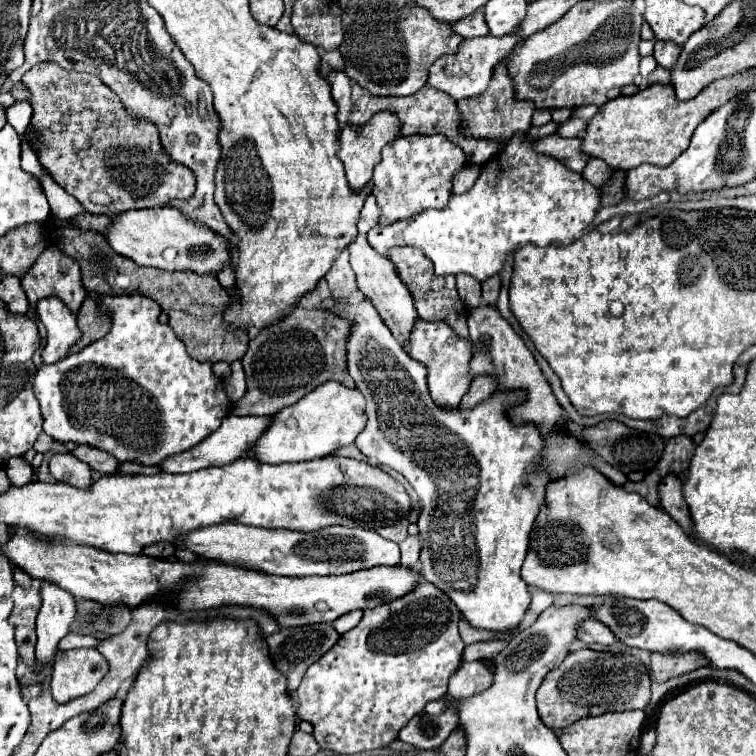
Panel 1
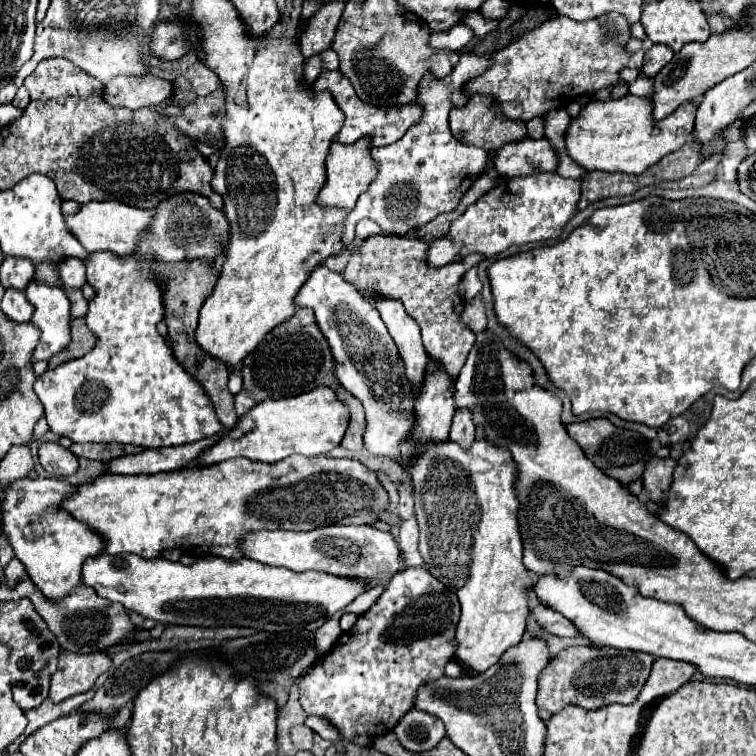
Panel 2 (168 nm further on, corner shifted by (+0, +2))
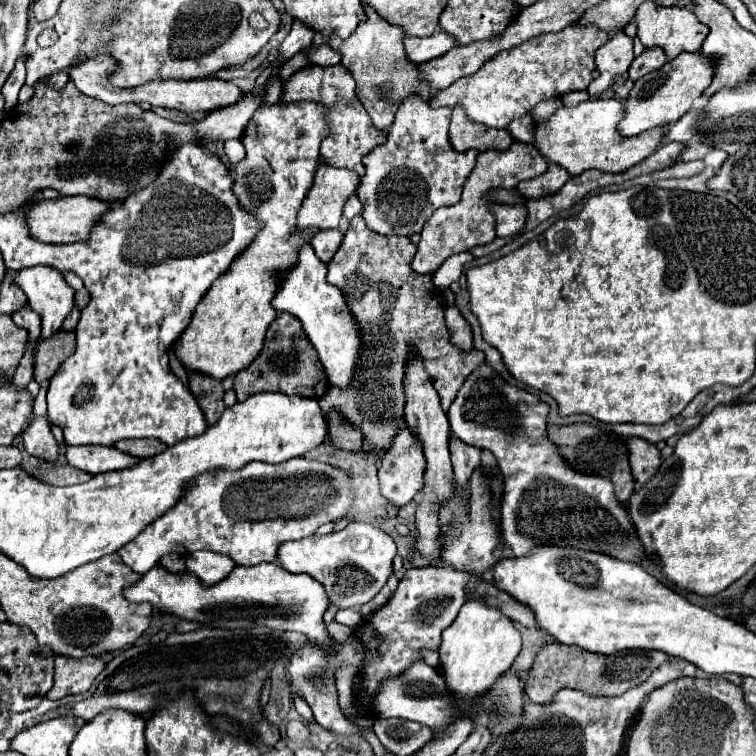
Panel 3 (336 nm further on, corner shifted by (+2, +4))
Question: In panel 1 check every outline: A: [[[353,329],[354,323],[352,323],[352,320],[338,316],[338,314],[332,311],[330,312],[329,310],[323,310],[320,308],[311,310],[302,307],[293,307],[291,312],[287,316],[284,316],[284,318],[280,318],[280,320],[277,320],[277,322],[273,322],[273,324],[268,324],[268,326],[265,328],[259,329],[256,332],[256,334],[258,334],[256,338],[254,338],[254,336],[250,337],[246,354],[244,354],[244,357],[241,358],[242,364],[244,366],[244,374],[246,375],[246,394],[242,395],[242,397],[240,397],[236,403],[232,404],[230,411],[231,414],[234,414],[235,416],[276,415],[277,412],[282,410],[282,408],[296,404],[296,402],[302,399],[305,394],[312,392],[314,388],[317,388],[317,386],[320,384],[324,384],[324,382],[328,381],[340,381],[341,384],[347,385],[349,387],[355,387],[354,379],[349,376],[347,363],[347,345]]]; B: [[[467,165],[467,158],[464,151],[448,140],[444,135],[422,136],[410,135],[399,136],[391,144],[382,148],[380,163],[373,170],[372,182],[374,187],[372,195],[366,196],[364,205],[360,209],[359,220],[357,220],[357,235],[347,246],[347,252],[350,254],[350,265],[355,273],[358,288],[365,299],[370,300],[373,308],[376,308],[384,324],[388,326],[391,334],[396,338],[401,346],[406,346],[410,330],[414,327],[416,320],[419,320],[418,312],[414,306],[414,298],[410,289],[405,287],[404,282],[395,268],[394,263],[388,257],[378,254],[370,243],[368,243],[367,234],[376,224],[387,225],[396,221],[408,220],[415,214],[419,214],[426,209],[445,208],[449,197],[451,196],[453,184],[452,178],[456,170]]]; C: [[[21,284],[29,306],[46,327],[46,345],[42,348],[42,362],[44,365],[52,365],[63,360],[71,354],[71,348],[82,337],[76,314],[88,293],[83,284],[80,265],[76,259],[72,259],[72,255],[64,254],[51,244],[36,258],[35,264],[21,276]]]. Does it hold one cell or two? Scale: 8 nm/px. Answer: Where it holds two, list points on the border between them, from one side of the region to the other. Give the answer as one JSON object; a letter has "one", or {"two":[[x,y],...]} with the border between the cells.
{"A":"one","B":{"two":[[372,194],[379,207],[379,222]]},"C":{"two":[[33,309],[43,297],[55,296],[75,314]]}}

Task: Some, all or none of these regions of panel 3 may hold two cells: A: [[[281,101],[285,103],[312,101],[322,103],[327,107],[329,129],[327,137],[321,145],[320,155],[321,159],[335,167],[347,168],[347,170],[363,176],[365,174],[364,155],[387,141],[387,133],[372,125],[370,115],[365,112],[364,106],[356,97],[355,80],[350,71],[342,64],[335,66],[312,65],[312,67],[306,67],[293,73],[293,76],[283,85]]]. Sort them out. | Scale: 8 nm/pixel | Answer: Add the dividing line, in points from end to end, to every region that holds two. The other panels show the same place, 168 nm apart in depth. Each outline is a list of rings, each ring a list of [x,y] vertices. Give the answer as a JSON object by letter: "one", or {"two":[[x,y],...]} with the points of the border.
{"A":"one"}

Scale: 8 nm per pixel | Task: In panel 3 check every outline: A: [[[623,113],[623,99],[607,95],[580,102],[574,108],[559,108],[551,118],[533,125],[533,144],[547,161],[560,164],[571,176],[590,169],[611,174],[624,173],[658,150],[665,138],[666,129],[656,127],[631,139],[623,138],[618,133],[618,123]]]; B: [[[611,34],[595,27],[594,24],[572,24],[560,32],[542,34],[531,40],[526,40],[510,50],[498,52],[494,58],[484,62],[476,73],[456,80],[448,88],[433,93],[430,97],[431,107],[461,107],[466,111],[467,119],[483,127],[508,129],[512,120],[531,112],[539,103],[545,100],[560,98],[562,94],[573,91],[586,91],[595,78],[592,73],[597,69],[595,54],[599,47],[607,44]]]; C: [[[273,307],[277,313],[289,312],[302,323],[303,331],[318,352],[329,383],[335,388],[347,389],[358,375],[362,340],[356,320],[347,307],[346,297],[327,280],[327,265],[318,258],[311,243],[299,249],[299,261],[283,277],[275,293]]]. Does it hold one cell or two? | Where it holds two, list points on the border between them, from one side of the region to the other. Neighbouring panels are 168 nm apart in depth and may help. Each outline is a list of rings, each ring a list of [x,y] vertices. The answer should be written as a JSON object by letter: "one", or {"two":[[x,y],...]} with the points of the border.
{"A":"one","B":"one","C":"one"}

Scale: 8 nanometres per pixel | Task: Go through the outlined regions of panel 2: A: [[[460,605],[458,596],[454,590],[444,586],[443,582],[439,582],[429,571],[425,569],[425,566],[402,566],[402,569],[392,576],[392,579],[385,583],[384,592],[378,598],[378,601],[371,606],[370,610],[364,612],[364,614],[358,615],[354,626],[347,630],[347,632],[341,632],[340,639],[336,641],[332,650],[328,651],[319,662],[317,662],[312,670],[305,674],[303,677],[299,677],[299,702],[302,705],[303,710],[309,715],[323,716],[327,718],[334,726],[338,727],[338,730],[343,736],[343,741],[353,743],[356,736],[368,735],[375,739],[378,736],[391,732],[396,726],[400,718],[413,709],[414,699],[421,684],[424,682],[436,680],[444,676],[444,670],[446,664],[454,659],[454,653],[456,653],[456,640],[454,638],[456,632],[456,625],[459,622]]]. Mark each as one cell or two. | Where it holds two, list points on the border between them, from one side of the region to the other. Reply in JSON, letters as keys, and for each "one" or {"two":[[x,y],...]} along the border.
{"A":"one"}

